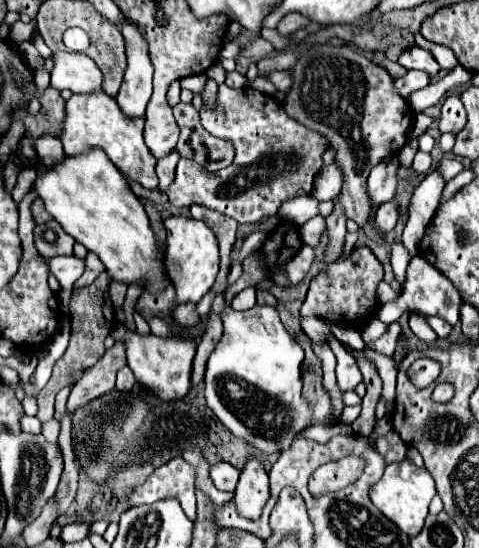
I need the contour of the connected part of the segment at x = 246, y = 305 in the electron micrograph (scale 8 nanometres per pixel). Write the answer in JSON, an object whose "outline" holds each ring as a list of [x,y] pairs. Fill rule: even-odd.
{"outline":[[[254,287],[240,291],[240,295],[238,295],[238,297],[234,297],[234,301],[232,301],[232,309],[238,309],[238,311],[244,311],[244,309],[252,309],[254,305],[256,305]]]}

